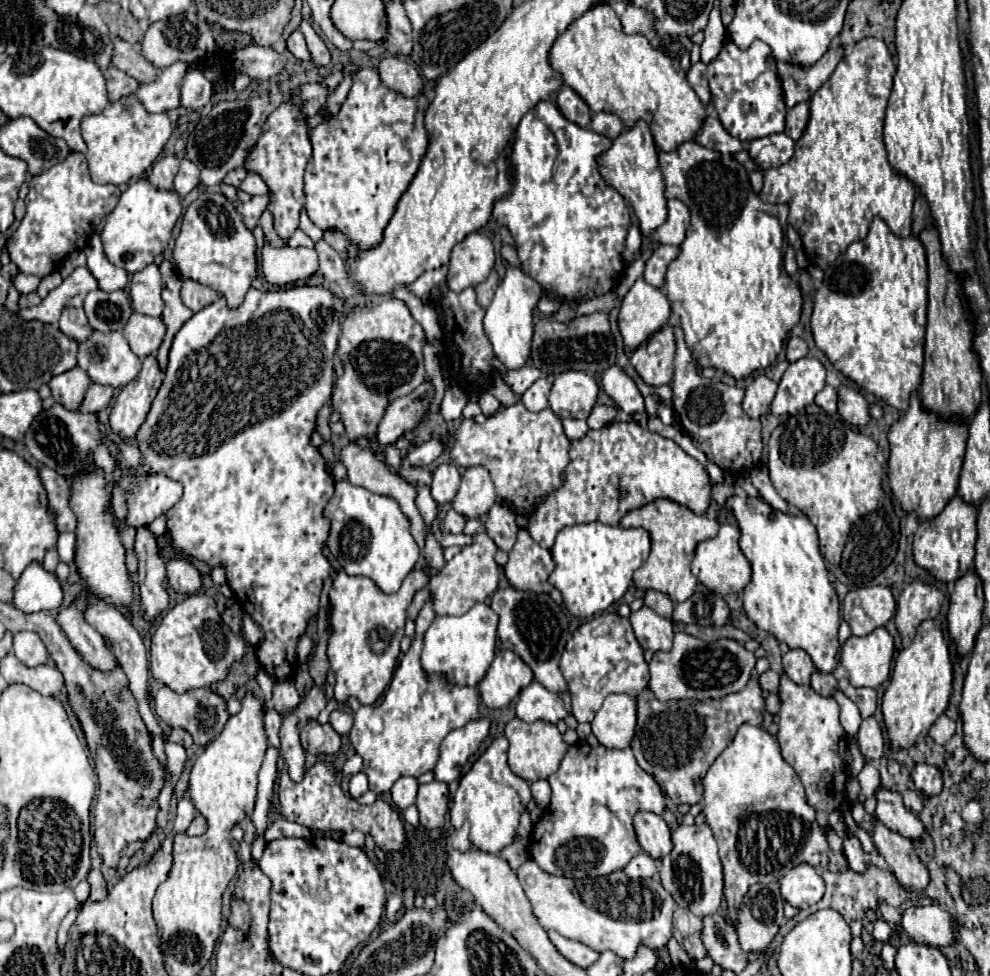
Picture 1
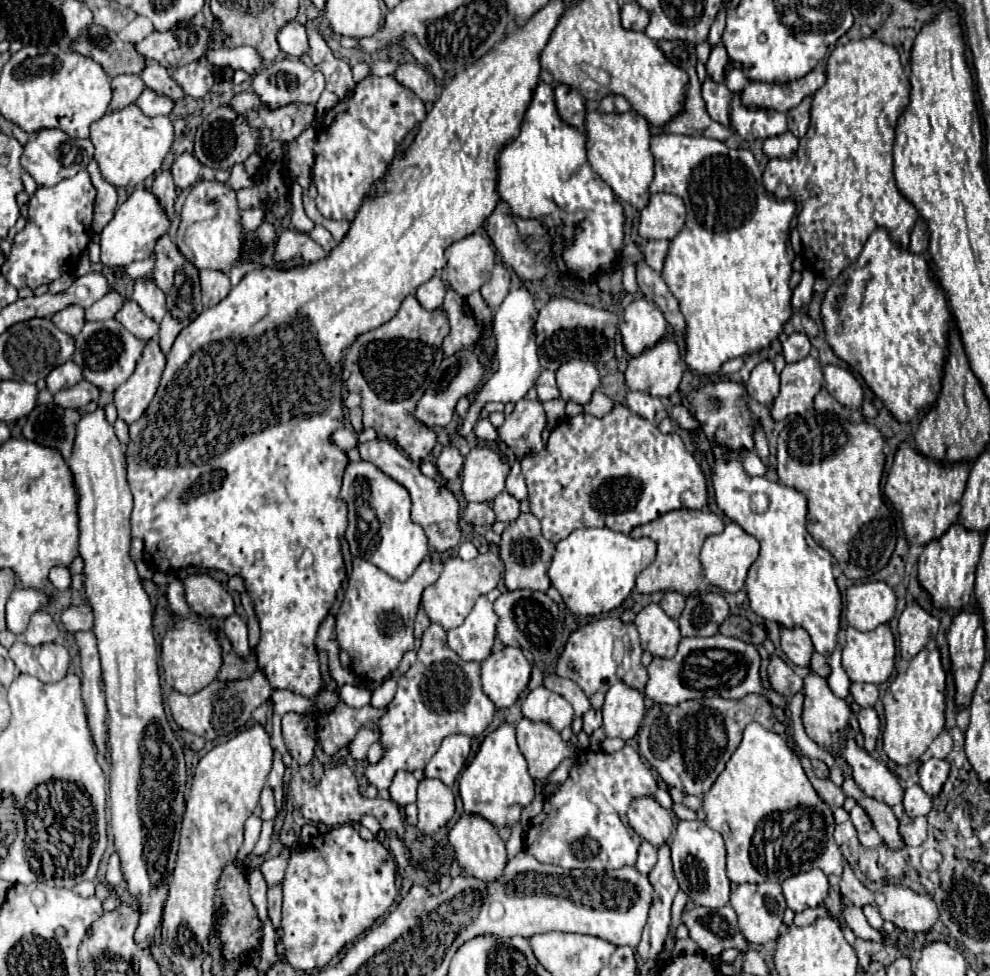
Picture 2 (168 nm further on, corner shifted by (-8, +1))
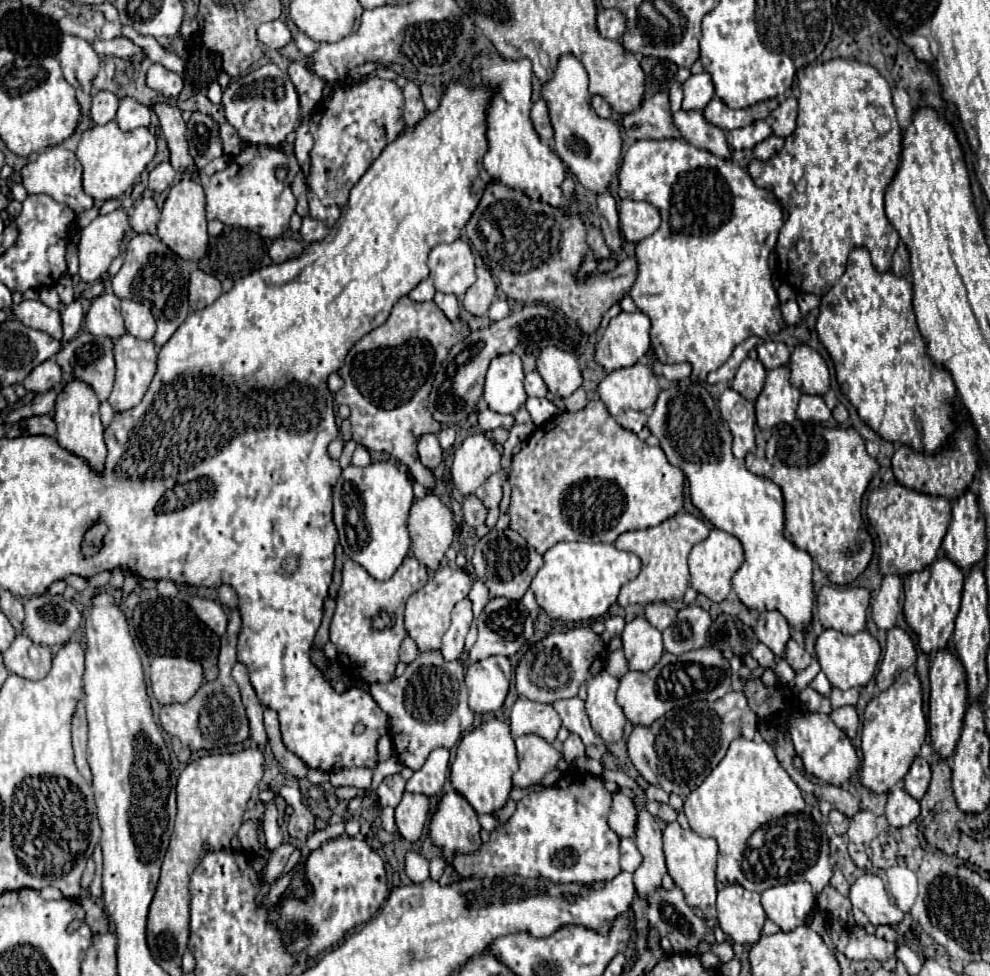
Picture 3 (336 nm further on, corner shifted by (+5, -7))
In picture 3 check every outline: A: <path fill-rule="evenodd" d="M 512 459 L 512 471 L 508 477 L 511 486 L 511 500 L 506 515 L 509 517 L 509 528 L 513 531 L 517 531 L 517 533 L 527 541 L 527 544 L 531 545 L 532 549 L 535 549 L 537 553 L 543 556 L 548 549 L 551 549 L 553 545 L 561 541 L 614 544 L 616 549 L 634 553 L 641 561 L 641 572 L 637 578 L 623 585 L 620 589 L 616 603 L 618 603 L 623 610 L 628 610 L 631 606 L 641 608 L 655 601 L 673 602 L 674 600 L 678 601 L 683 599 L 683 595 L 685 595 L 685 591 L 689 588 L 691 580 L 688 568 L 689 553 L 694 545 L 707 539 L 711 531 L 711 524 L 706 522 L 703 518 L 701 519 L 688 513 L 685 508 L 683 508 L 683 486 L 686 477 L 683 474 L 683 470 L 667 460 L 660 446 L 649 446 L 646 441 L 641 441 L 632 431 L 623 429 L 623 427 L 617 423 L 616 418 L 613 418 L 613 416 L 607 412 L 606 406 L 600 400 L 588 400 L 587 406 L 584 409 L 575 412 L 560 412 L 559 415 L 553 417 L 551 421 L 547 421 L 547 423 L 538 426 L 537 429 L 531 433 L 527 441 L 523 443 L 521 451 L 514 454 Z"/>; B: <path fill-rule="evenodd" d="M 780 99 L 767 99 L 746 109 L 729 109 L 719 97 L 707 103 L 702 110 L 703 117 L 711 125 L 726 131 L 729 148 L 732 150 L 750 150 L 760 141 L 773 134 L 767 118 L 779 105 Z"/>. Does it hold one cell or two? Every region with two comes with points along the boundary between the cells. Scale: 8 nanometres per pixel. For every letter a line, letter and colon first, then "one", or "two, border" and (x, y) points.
A: two, border (682, 508), (653, 526), (626, 530), (614, 543)
B: two, border (766, 119), (758, 119), (741, 128), (733, 128), (726, 131)

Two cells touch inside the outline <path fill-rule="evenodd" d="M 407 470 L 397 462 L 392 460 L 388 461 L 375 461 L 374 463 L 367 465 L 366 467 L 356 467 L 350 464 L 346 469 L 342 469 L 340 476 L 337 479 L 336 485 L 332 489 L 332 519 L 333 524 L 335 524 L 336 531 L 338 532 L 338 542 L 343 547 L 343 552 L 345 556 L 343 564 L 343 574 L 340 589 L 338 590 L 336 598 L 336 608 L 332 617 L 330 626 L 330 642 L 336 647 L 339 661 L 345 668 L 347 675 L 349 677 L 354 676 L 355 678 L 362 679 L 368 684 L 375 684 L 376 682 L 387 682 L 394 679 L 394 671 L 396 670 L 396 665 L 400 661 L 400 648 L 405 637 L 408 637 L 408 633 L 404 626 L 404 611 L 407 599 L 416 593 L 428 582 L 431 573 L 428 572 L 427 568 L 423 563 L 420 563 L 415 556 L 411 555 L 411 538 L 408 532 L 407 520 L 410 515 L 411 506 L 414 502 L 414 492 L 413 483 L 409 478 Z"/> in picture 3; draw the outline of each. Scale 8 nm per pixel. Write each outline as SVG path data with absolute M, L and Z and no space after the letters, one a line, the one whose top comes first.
M375 461L366 467L356 467L350 464L342 469L336 485L332 489L332 519L338 532L338 542L343 547L345 558L356 561L378 581L386 581L395 574L397 568L411 555L411 538L408 532L407 520L414 502L413 483L407 470L397 462Z
M412 555L405 557L395 574L386 581L374 579L359 563L349 558L345 558L342 571L343 583L336 596L336 608L330 626L330 642L336 647L337 661L344 666L349 677L354 676L358 681L362 679L368 684L391 681L394 679L396 665L400 661L401 644L405 637L408 637L404 626L405 601L412 593L425 587L431 573Z

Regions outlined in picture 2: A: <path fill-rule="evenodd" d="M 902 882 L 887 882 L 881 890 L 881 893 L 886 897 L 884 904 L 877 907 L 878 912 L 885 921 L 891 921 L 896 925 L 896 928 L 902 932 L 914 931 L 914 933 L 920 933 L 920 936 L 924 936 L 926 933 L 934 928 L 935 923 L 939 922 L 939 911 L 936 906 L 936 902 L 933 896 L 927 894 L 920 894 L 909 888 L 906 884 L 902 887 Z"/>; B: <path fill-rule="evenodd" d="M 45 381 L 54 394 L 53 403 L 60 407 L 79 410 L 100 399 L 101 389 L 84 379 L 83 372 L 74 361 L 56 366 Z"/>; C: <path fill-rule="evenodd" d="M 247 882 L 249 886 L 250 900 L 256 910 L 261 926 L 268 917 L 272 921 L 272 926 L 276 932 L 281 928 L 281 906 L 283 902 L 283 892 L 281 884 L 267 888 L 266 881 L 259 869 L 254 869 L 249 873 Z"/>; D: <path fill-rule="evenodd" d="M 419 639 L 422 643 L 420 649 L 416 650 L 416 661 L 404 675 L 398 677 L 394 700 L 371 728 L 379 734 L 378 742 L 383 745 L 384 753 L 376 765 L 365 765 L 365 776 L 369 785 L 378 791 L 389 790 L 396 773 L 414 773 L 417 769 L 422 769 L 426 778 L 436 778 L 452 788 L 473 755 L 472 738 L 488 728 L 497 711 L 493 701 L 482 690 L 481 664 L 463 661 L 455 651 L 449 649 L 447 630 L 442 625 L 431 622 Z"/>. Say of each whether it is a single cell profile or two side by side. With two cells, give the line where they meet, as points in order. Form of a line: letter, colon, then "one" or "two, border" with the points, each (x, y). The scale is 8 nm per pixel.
A: one
B: two, border (83, 380), (68, 388), (60, 389), (54, 394)
C: two, border (267, 888), (266, 906), (269, 916)
D: two, border (472, 737), (461, 732), (449, 734), (441, 742), (424, 769)

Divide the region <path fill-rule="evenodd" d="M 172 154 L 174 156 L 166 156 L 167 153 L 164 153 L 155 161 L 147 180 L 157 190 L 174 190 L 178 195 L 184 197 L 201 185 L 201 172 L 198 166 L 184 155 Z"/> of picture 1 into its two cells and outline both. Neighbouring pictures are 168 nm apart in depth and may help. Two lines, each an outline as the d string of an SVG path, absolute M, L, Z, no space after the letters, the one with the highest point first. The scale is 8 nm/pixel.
M167 153L162 154L153 164L152 172L147 176L147 180L157 190L173 190L173 181L179 168L180 156L176 153L172 154L174 156L166 156Z
M184 155L180 156L180 164L174 177L173 190L181 197L187 196L190 191L201 185L201 172L198 166L190 162Z

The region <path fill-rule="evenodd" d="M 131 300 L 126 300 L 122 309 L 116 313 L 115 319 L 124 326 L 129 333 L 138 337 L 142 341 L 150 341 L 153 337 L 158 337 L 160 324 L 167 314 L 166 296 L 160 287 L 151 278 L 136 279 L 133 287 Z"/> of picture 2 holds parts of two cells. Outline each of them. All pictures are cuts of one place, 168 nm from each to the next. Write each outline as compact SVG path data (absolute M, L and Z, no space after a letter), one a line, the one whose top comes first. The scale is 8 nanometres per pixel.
M151 278L136 279L131 300L136 301L147 317L161 323L167 314L166 296Z
M126 300L122 309L116 313L116 320L124 326L129 333L142 341L150 341L158 337L160 324L147 317L142 308L134 300Z

